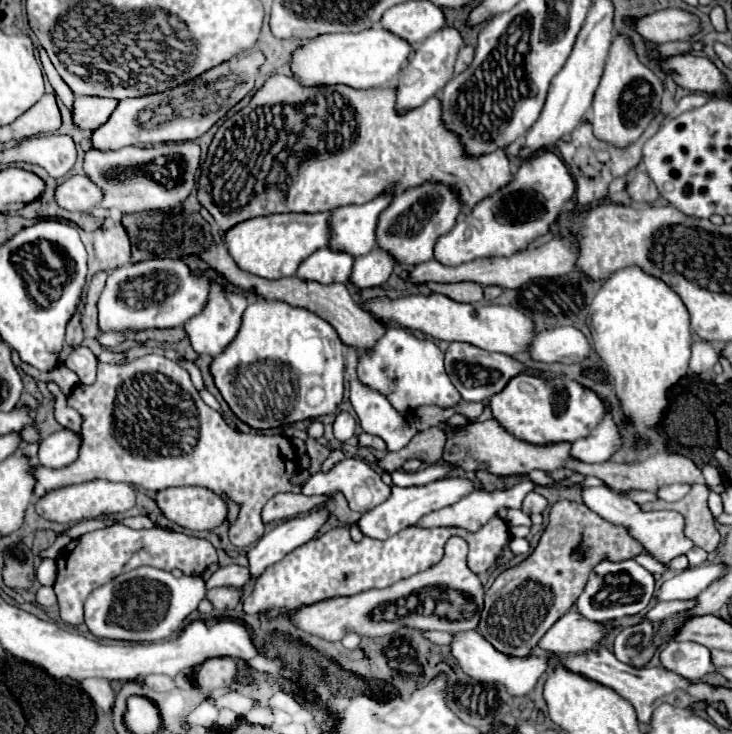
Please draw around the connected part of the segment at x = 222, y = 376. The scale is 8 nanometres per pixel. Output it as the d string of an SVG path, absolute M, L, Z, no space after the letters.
M254 299L244 315L234 341L210 363L214 385L222 393L232 413L252 429L286 429L298 421L330 415L344 395L344 343L330 323L318 315L290 307L282 301Z

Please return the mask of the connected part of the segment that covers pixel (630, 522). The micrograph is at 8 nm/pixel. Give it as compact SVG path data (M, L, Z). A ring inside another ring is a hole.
M584 487L582 497L584 497L584 503L592 511L596 511L600 517L604 517L614 525L626 527L630 535L662 565L668 565L680 555L686 555L694 547L694 543L684 535L684 517L678 515L676 511L642 511L638 503L616 495L608 487Z

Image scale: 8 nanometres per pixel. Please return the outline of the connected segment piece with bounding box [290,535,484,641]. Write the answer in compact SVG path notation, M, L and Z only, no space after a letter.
M452 535L446 541L444 557L434 567L406 577L386 589L370 589L352 597L334 597L302 607L290 621L306 633L326 641L340 641L350 631L368 637L384 637L398 631L398 627L414 627L420 631L438 629L448 633L476 629L484 603L484 591L480 579L466 565L466 553L468 543L460 535Z

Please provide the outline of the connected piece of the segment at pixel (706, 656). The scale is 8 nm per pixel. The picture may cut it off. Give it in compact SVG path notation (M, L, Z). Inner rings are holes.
M694 641L668 643L664 651L660 651L660 663L668 671L674 671L690 681L714 671L714 665L710 663L710 651Z

